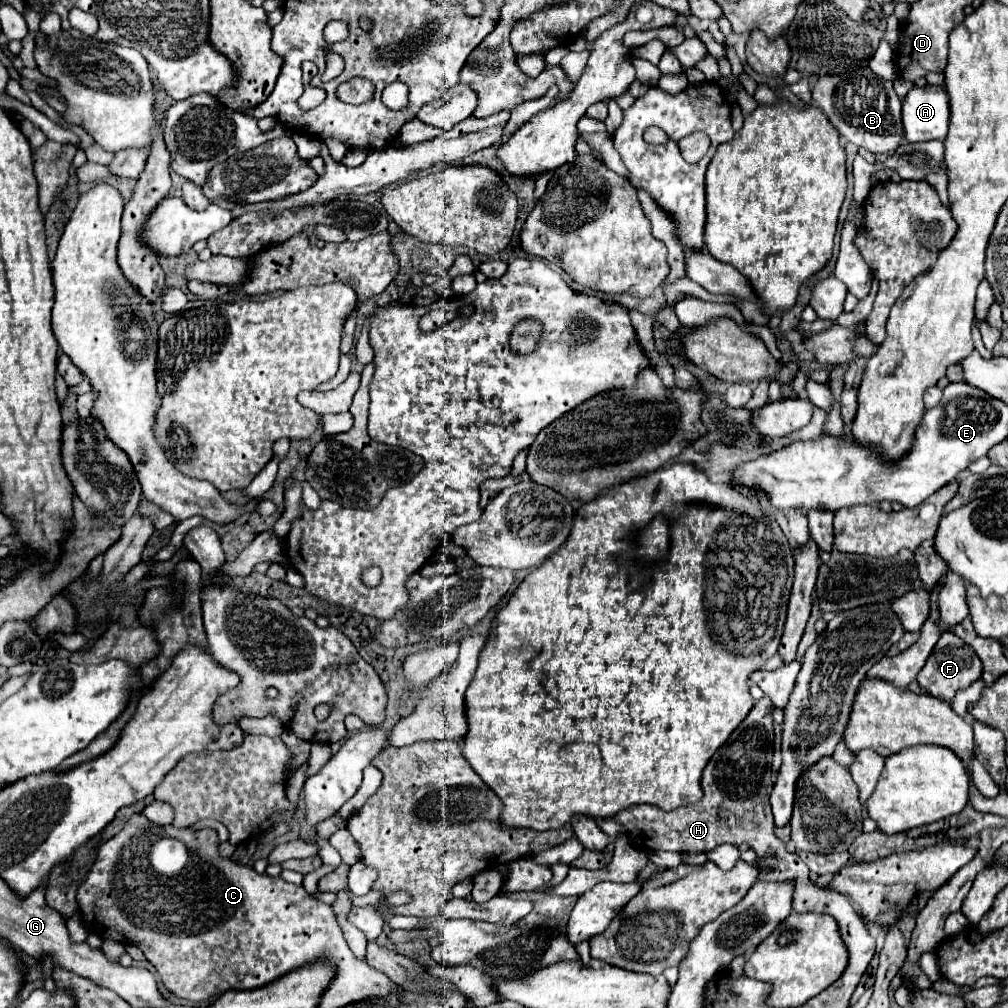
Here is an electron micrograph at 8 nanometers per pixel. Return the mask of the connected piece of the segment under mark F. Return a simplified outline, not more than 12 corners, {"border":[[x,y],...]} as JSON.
{"border":[[953,632],[941,634],[917,680],[951,700],[983,666]]}

